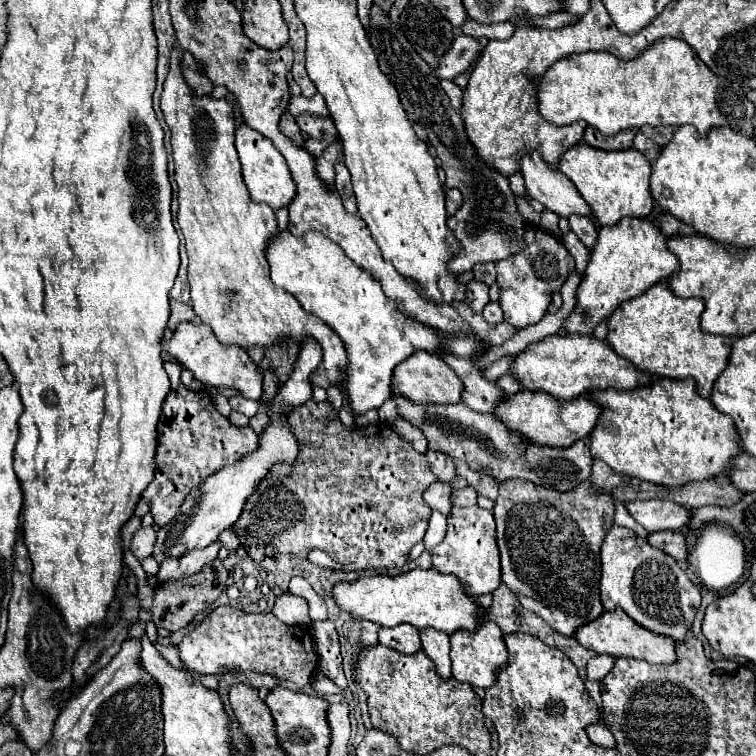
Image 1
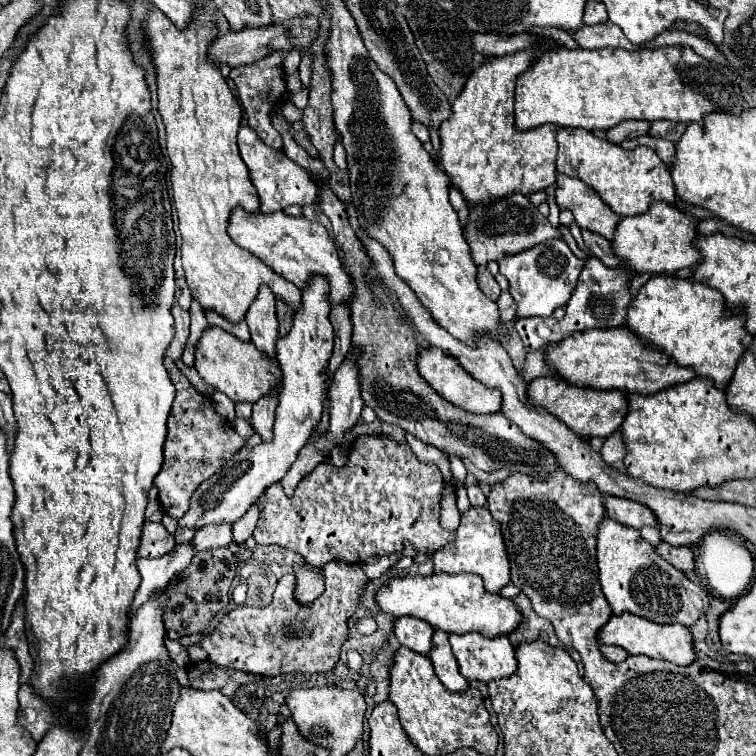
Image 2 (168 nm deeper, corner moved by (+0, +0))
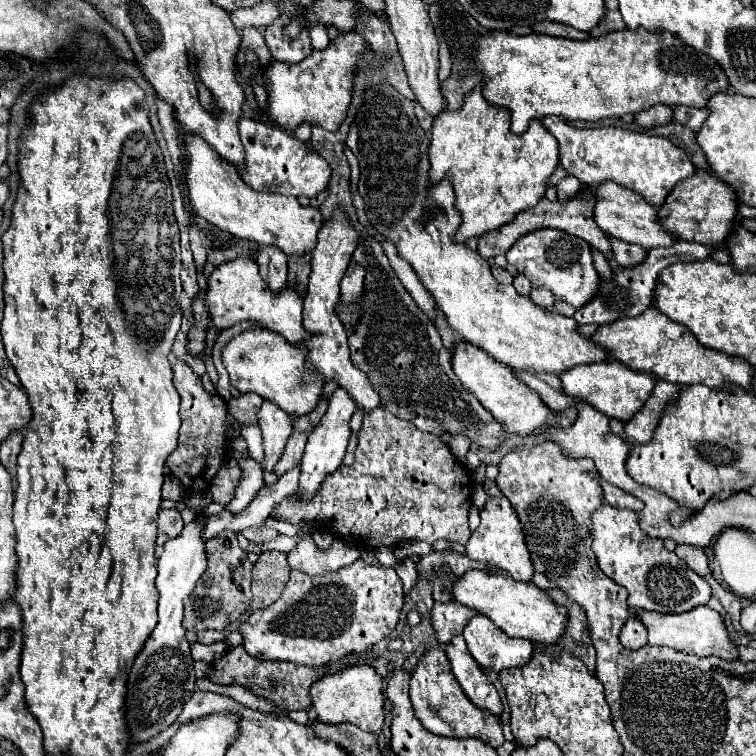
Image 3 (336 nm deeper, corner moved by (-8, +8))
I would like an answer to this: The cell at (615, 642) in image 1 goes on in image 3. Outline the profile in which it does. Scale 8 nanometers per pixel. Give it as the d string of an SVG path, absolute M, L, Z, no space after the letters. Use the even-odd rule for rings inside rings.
M697 606L685 614L659 614L659 612L649 612L649 610L637 610L635 616L647 628L649 644L669 646L673 650L679 650L685 654L695 654L695 656L719 656L723 660L737 658L737 648L727 636L723 618L707 606Z

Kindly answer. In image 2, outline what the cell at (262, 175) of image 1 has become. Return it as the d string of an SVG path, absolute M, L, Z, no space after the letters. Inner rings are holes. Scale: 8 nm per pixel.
M243 126L239 130L237 144L239 144L241 158L249 168L251 182L253 182L253 186L257 190L261 212L275 212L275 210L283 210L283 208L287 208L291 204L307 206L307 204L315 202L317 186L313 184L311 174L305 168L301 168L299 164L295 164L282 151L273 150L271 146L263 144L263 140L249 126ZM287 168L299 168L299 176L297 176L297 172L287 172Z

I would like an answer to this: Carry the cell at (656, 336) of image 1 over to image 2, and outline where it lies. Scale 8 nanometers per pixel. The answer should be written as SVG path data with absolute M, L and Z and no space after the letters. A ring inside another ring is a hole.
M653 276L633 298L627 326L655 350L673 356L681 366L701 372L697 376L711 378L723 390L731 382L747 344L753 342L753 336L745 330L745 314L731 314L721 292L697 284L693 278Z

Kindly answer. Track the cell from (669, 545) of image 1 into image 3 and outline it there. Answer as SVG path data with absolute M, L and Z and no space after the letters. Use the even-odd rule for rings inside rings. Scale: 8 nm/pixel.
M677 544L675 554L677 554L687 566L691 566L691 570L695 570L699 576L707 576L707 574L709 574L709 562L707 562L707 556L705 556L703 548Z

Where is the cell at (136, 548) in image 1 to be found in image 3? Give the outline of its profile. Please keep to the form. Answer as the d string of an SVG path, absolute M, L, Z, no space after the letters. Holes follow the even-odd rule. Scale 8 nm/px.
M171 508L171 510L159 510L159 536L157 536L157 546L161 548L167 540L179 536L179 532L183 530L183 520L179 510Z

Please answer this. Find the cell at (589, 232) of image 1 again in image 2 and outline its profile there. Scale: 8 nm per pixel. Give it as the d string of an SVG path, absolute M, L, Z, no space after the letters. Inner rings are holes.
M583 230L581 234L583 234L585 244L593 250L593 254L595 254L599 260L603 260L605 266L617 268L617 266L621 264L621 258L615 256L615 252L613 252L609 240L605 240L603 236L599 236L599 234L595 234L595 232L587 232L587 230Z

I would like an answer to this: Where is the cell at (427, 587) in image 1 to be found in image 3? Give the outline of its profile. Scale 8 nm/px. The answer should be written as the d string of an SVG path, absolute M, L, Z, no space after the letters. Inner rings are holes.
M491 568L471 570L467 572L467 576L455 580L455 584L447 588L447 594L455 602L487 616L495 626L499 626L511 638L527 638L533 642L551 644L561 636L565 626L565 610L561 606L553 604L547 598L547 594L539 590L535 584L517 582L507 572L499 572Z

